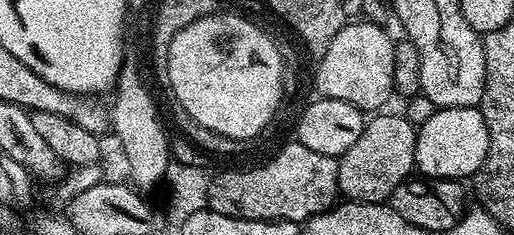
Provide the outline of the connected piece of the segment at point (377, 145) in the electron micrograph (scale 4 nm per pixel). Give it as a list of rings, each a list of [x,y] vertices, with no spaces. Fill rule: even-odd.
[[[375,115],[375,120],[367,119],[362,126],[360,138],[348,146],[348,150],[338,160],[338,190],[347,201],[360,204],[380,204],[389,201],[390,195],[415,171],[414,147],[418,141],[416,128],[403,116]]]

